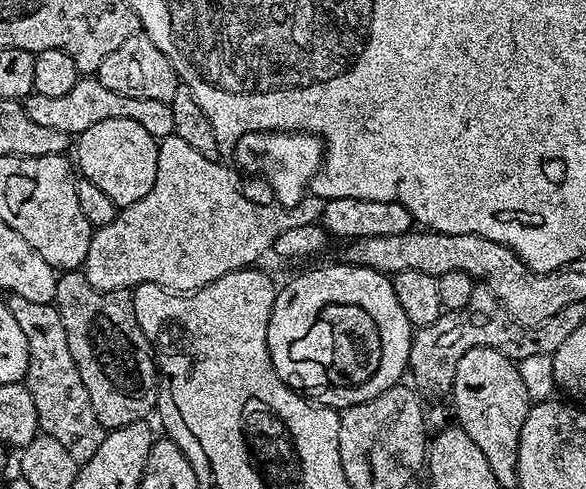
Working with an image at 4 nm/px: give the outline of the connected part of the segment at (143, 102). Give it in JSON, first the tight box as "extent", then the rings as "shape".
{"extent":[24,78,174,142],"shape":[[[79,78],[76,86],[68,90],[68,94],[59,94],[57,98],[52,98],[39,92],[31,92],[24,101],[24,107],[28,118],[32,118],[37,125],[48,126],[49,129],[60,130],[69,134],[77,134],[88,130],[88,126],[96,126],[96,122],[104,122],[104,118],[132,118],[132,122],[140,122],[148,134],[152,134],[154,139],[161,142],[166,136],[174,135],[174,123],[172,122],[172,110],[169,103],[156,98],[128,98],[116,94],[116,90],[108,90],[97,78]]]}

